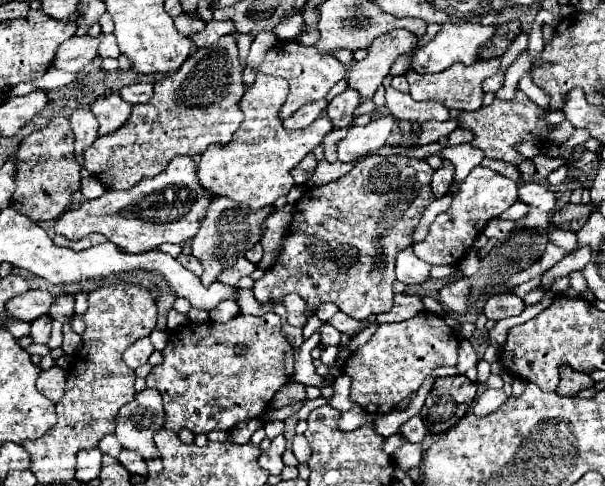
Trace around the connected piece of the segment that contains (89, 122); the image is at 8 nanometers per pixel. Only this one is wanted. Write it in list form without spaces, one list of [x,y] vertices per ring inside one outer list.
[[[79,108],[69,118],[71,128],[75,132],[75,158],[77,164],[83,168],[83,148],[97,140],[97,120],[89,108]]]

